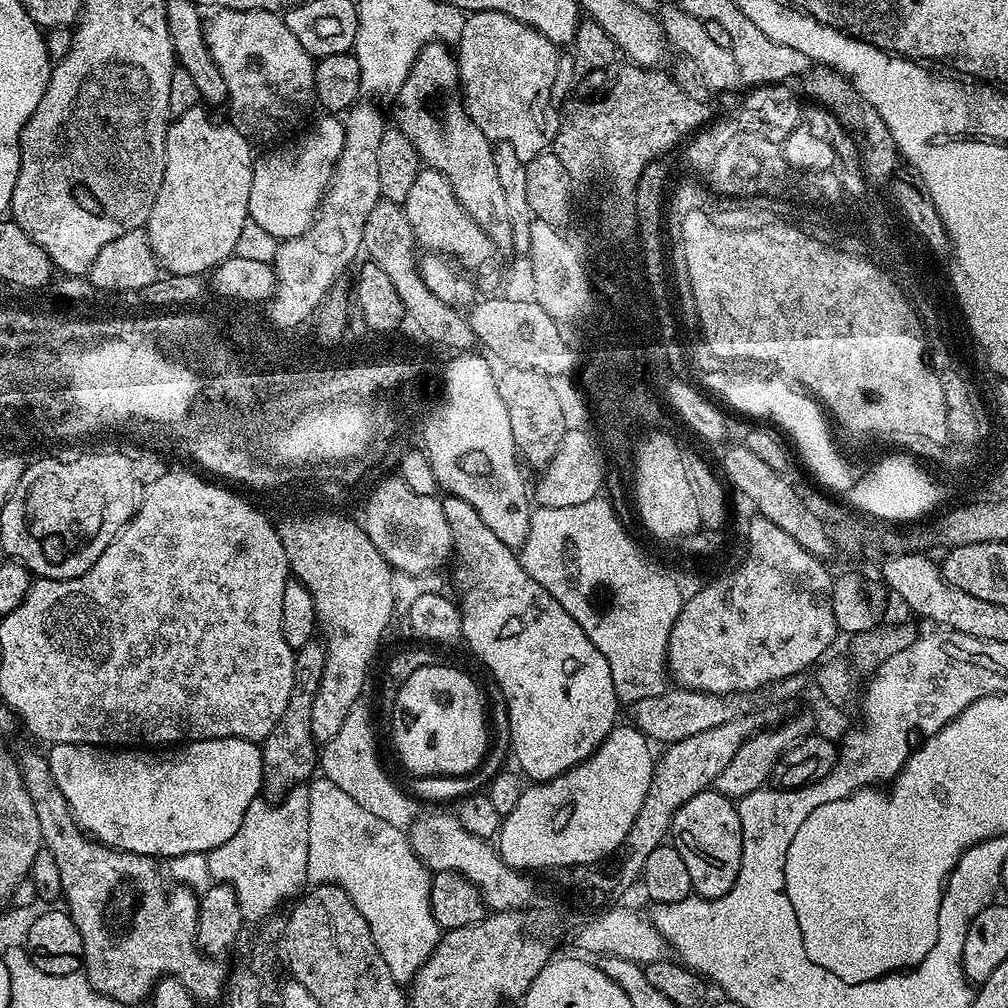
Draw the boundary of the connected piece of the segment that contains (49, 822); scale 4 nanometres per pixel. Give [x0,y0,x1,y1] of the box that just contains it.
[19,752,226,1006]

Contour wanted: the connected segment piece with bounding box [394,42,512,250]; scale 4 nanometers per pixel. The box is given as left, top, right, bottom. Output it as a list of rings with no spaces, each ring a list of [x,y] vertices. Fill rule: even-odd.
[[[433,42],[422,48],[394,100],[395,127],[414,142],[421,161],[447,178],[466,214],[478,222],[497,249],[511,249],[509,213],[506,211],[505,191],[498,182],[494,164],[494,144],[468,118],[460,87],[460,67],[456,65],[453,49],[444,42]]]

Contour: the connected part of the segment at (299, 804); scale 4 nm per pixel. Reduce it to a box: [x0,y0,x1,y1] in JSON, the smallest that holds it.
[207,785,309,922]

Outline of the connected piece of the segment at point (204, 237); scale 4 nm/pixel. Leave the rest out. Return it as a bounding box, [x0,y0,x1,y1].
[146,106,254,276]

